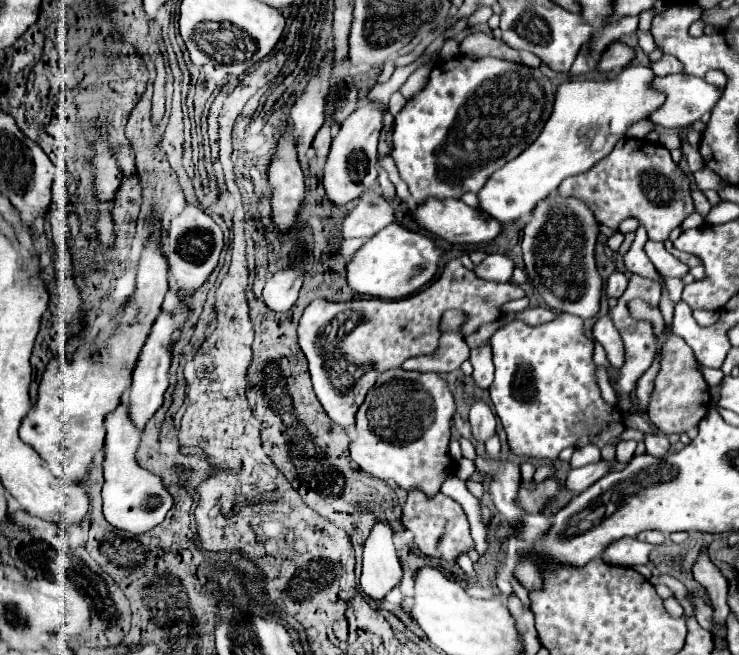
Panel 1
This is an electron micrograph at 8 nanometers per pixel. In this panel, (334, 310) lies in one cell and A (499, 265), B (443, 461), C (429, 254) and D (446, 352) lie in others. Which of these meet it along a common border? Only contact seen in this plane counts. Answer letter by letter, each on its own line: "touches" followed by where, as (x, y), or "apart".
A: touches (488, 279)
B: touches (369, 390)
C: touches (396, 299)
D: touches (441, 333)

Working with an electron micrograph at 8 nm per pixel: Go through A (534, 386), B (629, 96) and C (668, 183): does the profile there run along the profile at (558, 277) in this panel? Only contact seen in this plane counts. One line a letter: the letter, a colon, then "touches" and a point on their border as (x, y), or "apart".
A: touches (571, 313)
B: touches (541, 200)
C: touches (580, 200)

